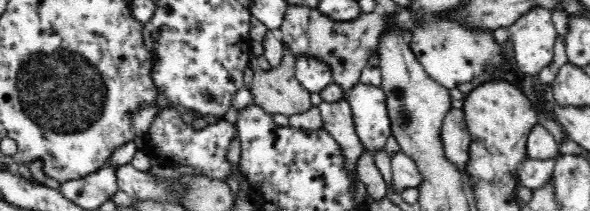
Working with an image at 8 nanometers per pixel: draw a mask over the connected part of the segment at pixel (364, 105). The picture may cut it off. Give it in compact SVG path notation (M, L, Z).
M360 81L349 89L346 99L352 110L356 134L364 151L372 154L384 148L391 135L388 106L381 86L364 84Z

